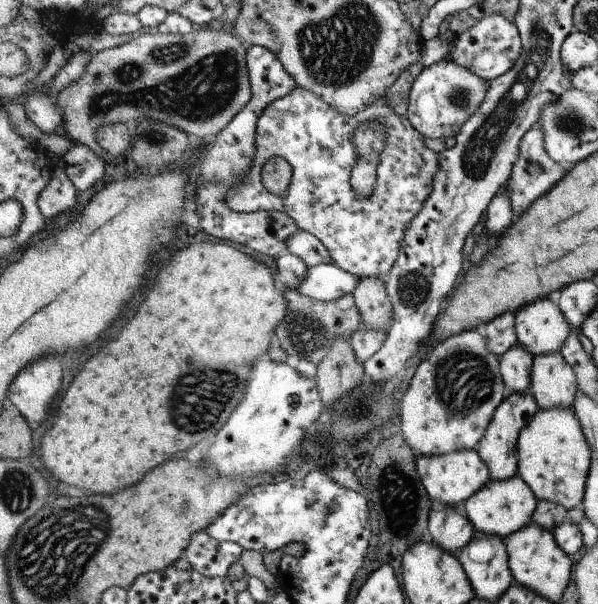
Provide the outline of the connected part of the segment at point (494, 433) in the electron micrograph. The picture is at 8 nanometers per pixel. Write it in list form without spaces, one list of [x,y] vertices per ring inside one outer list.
[[[529,391],[523,392],[523,394],[510,392],[508,398],[505,398],[500,404],[501,410],[497,410],[497,418],[493,418],[493,426],[489,426],[489,434],[484,434],[477,446],[480,457],[488,464],[492,480],[507,480],[507,478],[513,478],[515,474],[518,474],[517,446],[519,445],[520,432],[525,426],[528,426],[528,421],[539,412],[539,404]]]

